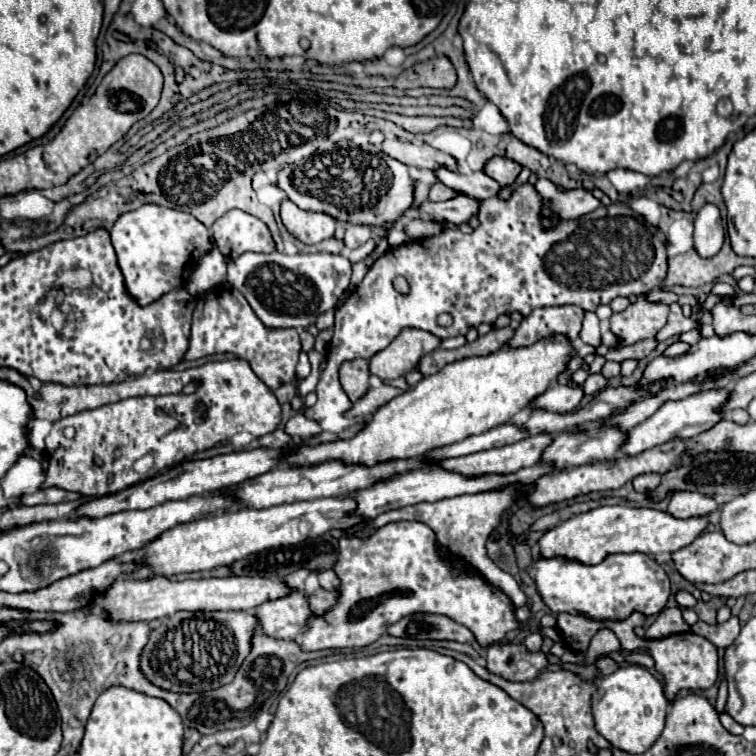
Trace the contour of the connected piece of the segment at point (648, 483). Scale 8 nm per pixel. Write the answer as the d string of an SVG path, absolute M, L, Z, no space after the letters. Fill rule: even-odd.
M650 472L650 474L640 474L634 478L634 490L636 492L652 492L660 486L660 474Z

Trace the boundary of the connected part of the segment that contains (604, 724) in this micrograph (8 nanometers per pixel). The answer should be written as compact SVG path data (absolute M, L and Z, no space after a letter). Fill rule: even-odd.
M628 664L606 678L600 680L598 688L592 694L592 712L596 730L612 742L612 746L626 750L630 754L642 754L656 742L662 734L664 720L668 710L668 698L664 696L662 682L646 668L638 664Z

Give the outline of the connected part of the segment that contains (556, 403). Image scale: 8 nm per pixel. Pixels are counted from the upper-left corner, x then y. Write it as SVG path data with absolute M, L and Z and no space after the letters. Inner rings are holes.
M552 384L542 396L538 396L532 406L546 408L546 410L576 410L584 398L584 392L580 386L570 384Z

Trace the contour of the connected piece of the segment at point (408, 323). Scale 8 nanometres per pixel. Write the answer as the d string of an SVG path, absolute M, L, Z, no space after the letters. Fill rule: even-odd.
M522 184L518 186L508 200L500 198L498 194L492 196L492 198L478 198L478 222L480 226L476 226L470 234L464 234L464 232L454 232L454 230L444 230L436 236L426 236L426 238L418 238L418 240L412 240L410 244L402 244L402 246L396 246L396 248L390 248L388 254L380 256L372 266L370 270L366 272L364 280L356 286L356 290L350 294L350 298L346 300L346 304L342 308L336 310L336 320L334 320L334 336L326 348L326 366L320 374L320 382L316 386L316 394L318 394L318 402L312 406L312 408L304 408L304 416L320 422L324 416L336 412L336 414L344 414L352 408L352 402L350 398L346 396L346 392L342 390L340 386L340 380L338 380L338 368L342 362L346 360L354 360L354 358L372 358L374 354L378 354L380 350L384 350L396 336L402 328L420 328L420 330L426 330L426 332L432 332L434 336L440 336L442 340L444 338L450 338L450 336L458 336L458 334L468 334L470 328L478 328L478 324L486 322L486 324L492 324L500 314L510 314L510 312L520 312L524 318L534 310L534 308L542 308L542 306L562 306L562 304L576 304L584 310L590 310L594 312L598 304L610 304L616 296L630 296L630 294L642 294L642 292L650 292L654 288L658 288L664 280L664 274L666 274L666 248L664 248L664 242L660 240L656 228L652 224L648 224L640 214L636 214L634 210L630 210L626 204L612 204L612 206L600 206L596 208L594 212L590 214L584 214L576 220L560 220L556 216L544 216L542 214L542 208L544 208L544 200L542 196L536 192L536 188L532 184ZM396 276L404 276L410 284L410 294L408 296L402 296L394 290L392 282ZM448 312L452 316L452 324L448 328L442 328L438 326L438 316Z

